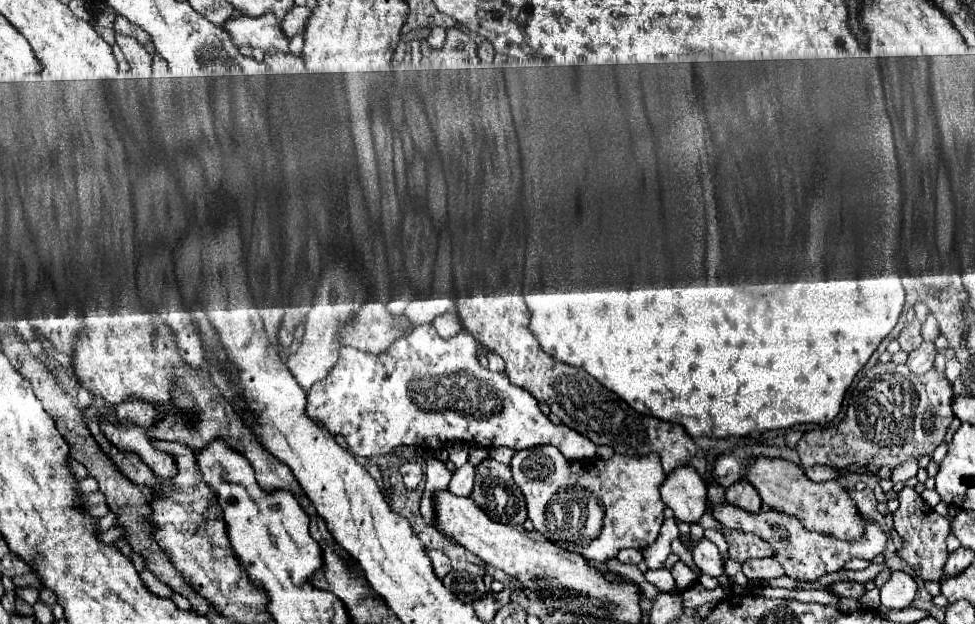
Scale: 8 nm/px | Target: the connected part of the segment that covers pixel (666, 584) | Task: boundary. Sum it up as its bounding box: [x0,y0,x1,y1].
[645,568,675,592]

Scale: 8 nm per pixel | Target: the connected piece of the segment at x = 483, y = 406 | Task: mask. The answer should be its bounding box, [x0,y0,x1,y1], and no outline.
[307,324,597,460]

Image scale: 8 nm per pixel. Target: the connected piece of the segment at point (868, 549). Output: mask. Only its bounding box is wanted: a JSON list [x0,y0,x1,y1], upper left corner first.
[713,502,887,580]

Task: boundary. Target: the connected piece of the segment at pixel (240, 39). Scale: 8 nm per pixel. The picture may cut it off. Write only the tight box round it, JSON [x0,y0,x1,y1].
[223,12,289,52]

